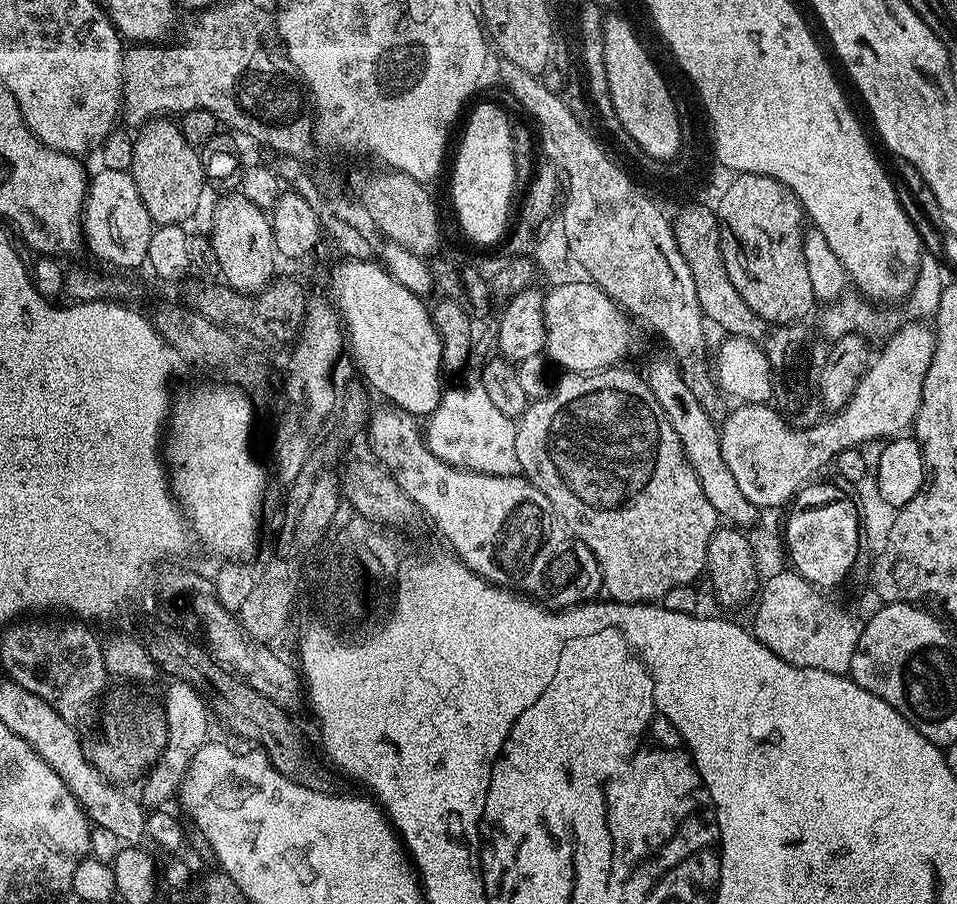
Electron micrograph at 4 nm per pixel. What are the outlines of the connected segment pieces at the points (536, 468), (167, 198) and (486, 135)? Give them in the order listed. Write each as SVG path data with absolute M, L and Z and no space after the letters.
M624 366L615 368L603 368L601 372L570 372L561 375L561 380L555 381L554 387L548 395L533 399L529 403L523 416L519 417L516 425L517 454L520 463L520 472L524 479L530 481L546 498L550 498L550 506L554 506L556 513L564 519L564 525L577 541L585 544L594 554L594 558L600 567L600 573L604 579L603 591L607 599L614 600L618 604L647 604L660 602L668 591L675 587L691 585L696 579L705 575L708 566L708 547L710 538L716 533L718 517L714 506L702 494L702 486L698 486L698 478L682 450L682 442L670 426L662 406L654 398L650 386L644 381L643 375L627 372Z
M157 118L141 127L135 137L132 173L138 194L156 226L185 225L197 212L206 185L201 153L188 143L179 125L168 118Z
M480 104L463 121L464 133L456 148L456 161L452 164L452 208L460 228L476 244L499 245L510 228L508 211L512 208L512 195L516 192L516 144L512 141L512 124L496 104Z

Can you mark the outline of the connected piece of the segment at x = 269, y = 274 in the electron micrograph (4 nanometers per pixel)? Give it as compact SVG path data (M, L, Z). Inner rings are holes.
M241 194L224 196L217 202L216 209L212 212L210 239L214 246L214 254L218 254L223 283L234 290L257 294L277 275L278 253L269 213Z

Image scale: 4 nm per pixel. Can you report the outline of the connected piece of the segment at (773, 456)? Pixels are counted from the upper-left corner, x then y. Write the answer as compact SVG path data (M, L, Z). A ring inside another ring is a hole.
M910 323L914 324L902 325L889 338L884 353L869 363L867 372L858 382L847 406L821 419L820 423L813 424L810 428L793 428L791 424L785 422L775 407L768 404L741 403L736 406L740 408L733 407L729 411L728 417L719 425L722 458L726 458L726 466L734 473L742 494L746 494L746 498L756 509L780 507L783 509L796 493L815 477L812 475L819 468L824 468L827 464L829 467L843 451L848 448L860 448L871 440L883 441L885 438L895 438L907 433L915 425L922 398L922 386L926 382L926 370L930 370L930 362L936 349L936 334L929 325L928 328L924 325L927 323Z

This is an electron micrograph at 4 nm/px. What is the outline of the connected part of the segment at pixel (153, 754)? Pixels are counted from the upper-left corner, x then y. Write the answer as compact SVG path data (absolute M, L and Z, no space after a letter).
M122 686L126 688L113 687L107 693L106 699L102 704L102 712L104 708L104 729L100 732L97 740L92 740L86 744L86 753L88 761L92 763L97 770L117 786L128 786L135 776L143 777L145 773L156 763L161 752L164 751L164 745L167 742L167 718L164 715L164 709L159 703L151 704L148 700L136 696L135 687Z

